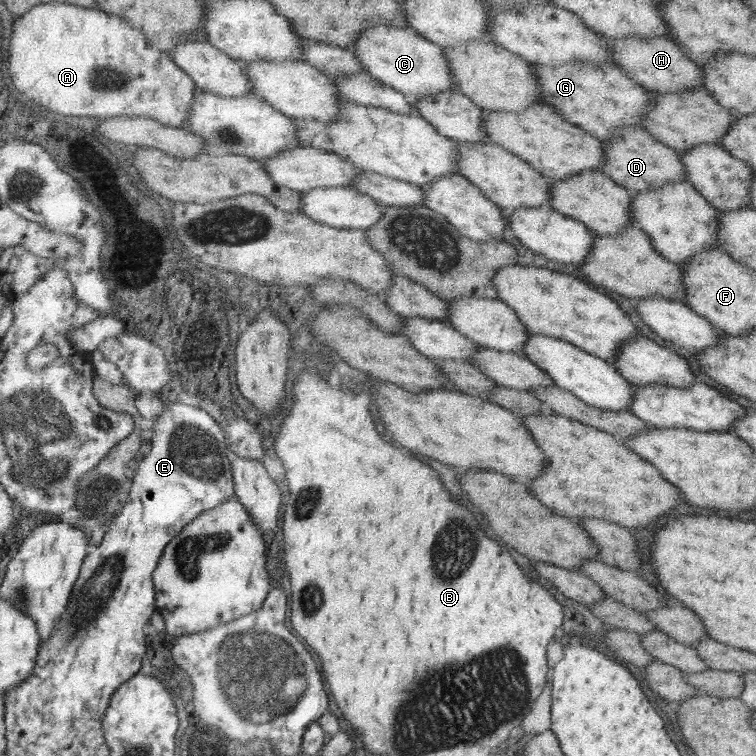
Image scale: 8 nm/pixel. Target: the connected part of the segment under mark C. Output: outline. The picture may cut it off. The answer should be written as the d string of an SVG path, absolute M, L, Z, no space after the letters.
M374 26L360 34L353 51L362 60L364 72L403 93L408 100L457 90L445 48L431 42L413 28Z

